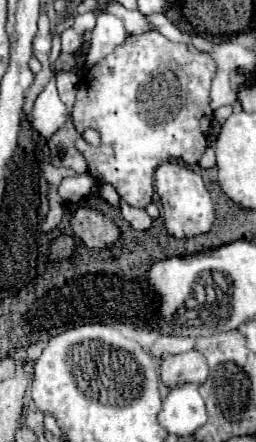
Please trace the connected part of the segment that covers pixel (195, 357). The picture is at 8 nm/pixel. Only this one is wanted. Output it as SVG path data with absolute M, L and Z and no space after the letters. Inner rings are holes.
M196 349L180 355L164 355L160 371L162 371L162 381L168 387L174 387L180 381L202 385L208 377L206 359Z

